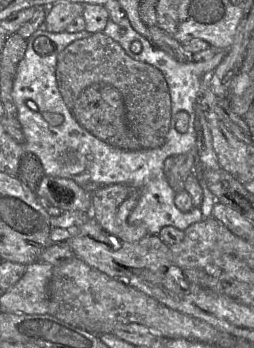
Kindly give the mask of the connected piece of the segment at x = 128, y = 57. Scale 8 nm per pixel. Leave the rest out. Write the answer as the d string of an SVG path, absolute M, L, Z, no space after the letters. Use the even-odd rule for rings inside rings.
M124 17L121 21L123 21L123 28L125 30L125 33L123 35L120 34L120 37L122 36L122 43L119 44L112 38L108 37L104 32L96 32L90 34L89 37L79 39L76 41L73 41L70 43L65 49L62 51L58 51L56 46L53 46L54 52L58 55L58 62L57 62L57 67L56 67L56 80L57 80L57 85L59 88L59 91L62 95L63 101L66 104L66 106L73 110L74 105L81 94L81 92L87 88L88 86L94 84L94 83L107 83L112 86L114 86L122 95L123 100L124 100L124 105L125 105L125 111L126 111L126 121L127 124L130 128L130 130L136 135L138 143L142 145L157 145L157 148L155 149L145 149L145 150L136 150L136 151L129 151L132 152L132 156L138 156L140 154L143 154L143 156L150 156L148 157L147 163L154 163L154 165L161 165L161 163L167 159L170 156L179 156L179 155L184 155L187 154L191 149L195 148L196 144L196 129L195 129L195 117L196 117L196 105L197 102L200 98L200 87L201 87L201 78L203 74L206 72L213 72L218 65L223 61L225 54L227 50L217 50L217 53L215 56L209 60L209 61L203 61L203 62L194 62L194 61L188 61L188 62L181 62L169 55L167 52L159 49L156 47L152 41L149 38L146 38L142 36L140 33L138 33L131 25L130 20L128 17ZM133 41L139 41L142 45L142 50L140 53L134 55L134 53L131 51L131 43Z

